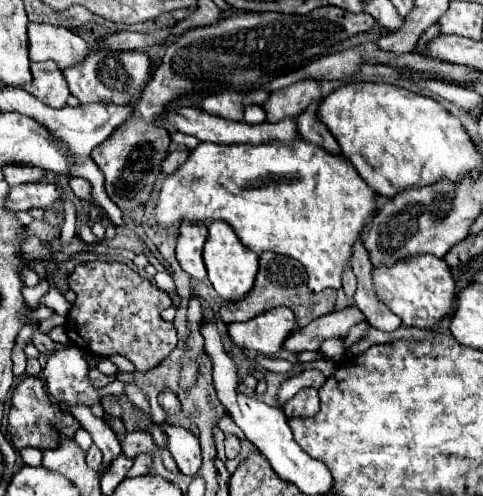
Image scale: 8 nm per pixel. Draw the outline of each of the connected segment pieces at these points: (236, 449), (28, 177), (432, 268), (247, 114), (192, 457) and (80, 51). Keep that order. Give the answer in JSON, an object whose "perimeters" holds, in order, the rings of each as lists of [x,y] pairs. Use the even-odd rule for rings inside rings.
{"perimeters":[[[[228,433],[224,439],[224,445],[226,445],[226,459],[234,459],[240,453],[240,439],[236,435]]],[[[4,165],[4,181],[8,185],[22,185],[22,183],[34,183],[44,177],[44,171],[30,165]]],[[[416,255],[414,259],[406,259],[406,263],[396,263],[394,267],[376,267],[372,277],[378,299],[394,311],[406,327],[432,329],[452,311],[456,285],[444,259],[434,259],[434,255]]],[[[250,105],[244,109],[244,121],[248,121],[250,125],[260,125],[266,121],[264,117],[264,111],[260,105]]],[[[160,423],[160,427],[162,427],[162,433],[166,435],[168,451],[174,457],[180,471],[184,475],[196,475],[196,471],[202,465],[198,437],[190,429],[184,429],[184,427],[178,427],[178,425]]],[[[28,23],[30,61],[56,61],[60,69],[80,63],[88,53],[88,43],[76,33],[48,23]]]]}

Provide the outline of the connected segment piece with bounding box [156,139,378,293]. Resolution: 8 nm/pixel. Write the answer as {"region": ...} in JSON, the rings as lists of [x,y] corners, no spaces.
{"region":[[[304,139],[296,143],[234,143],[234,145],[214,145],[200,143],[190,151],[188,161],[172,175],[166,177],[158,205],[156,219],[162,227],[170,227],[174,221],[190,219],[192,223],[226,221],[234,227],[240,241],[256,251],[272,251],[288,255],[300,261],[308,277],[312,279],[310,291],[320,293],[324,289],[342,289],[342,273],[350,265],[352,247],[360,239],[368,219],[376,213],[378,193],[366,185],[358,175],[354,165],[344,155],[330,155],[322,147],[306,143]]]}

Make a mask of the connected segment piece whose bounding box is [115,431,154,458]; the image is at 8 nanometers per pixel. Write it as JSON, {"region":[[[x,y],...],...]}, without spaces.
{"region":[[[137,431],[137,432],[115,432],[118,440],[121,443],[122,452],[127,457],[134,458],[136,455],[138,455],[139,450],[137,450],[137,445],[139,443],[153,443],[154,442],[152,436],[145,432],[145,431]]]}

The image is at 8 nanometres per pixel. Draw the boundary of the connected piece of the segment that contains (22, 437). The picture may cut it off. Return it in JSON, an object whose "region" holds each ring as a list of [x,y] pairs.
{"region":[[[26,377],[18,383],[18,387],[12,393],[12,407],[8,415],[8,435],[16,449],[24,449],[24,447],[36,447],[40,451],[54,449],[58,447],[58,433],[74,437],[78,429],[80,429],[80,423],[72,415],[62,413],[60,407],[52,405],[42,379]]]}

